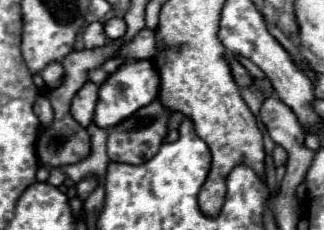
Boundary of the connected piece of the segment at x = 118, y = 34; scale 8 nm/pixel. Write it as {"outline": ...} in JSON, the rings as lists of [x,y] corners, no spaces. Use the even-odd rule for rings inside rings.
{"outline":[[[113,17],[113,19],[109,19],[109,21],[105,23],[105,33],[107,33],[107,37],[109,37],[111,41],[121,39],[121,37],[125,35],[125,31],[127,31],[127,25],[125,25],[125,21],[123,21],[121,17]]]}

